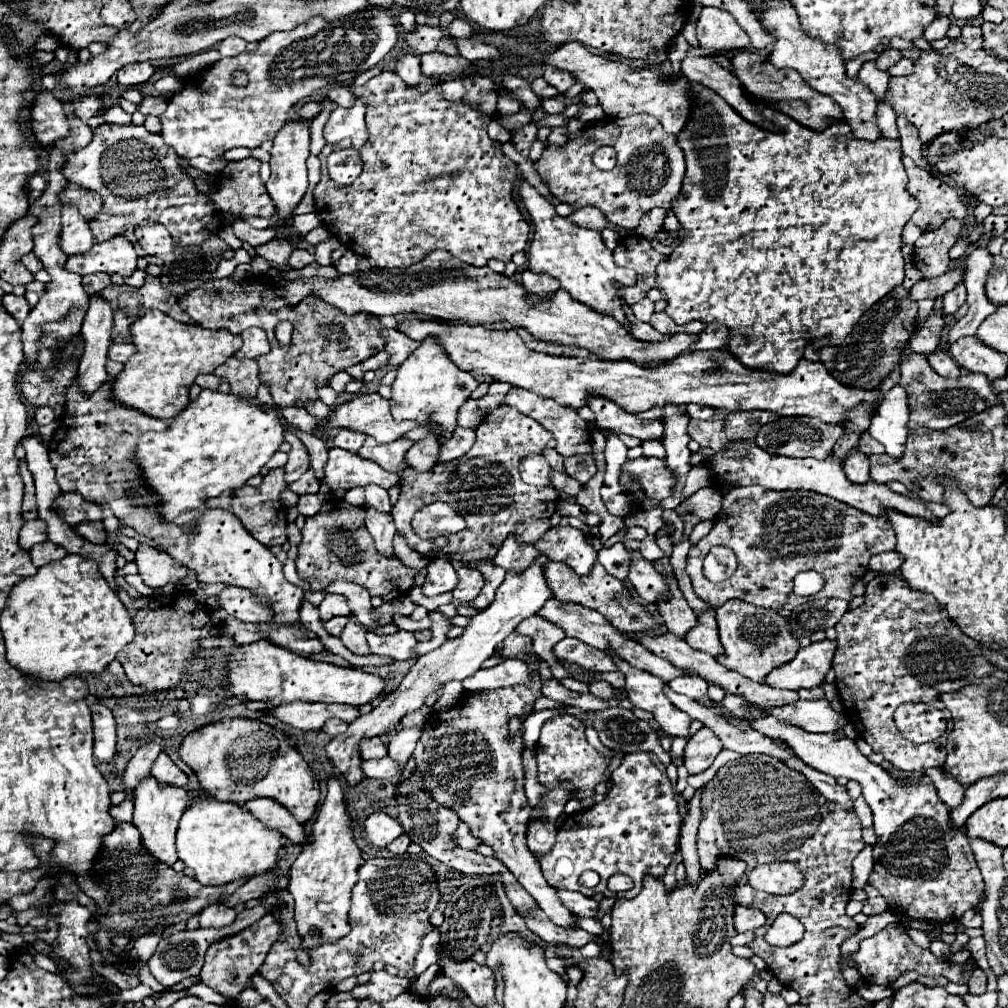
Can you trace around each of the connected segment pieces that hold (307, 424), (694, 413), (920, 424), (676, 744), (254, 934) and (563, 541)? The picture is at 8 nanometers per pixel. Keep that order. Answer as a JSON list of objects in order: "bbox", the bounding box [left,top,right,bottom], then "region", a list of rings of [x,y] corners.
[{"bbox":[282,406,320,434],"region":[[[302,406],[282,408],[282,416],[288,420],[288,424],[292,424],[292,426],[296,426],[296,428],[308,432],[308,434],[316,432],[316,430],[318,430],[318,424],[320,424],[320,422],[318,422],[314,416],[310,416],[310,414],[306,412],[306,408],[302,408]]]},{"bbox":[688,404,714,420],"region":[[[690,404],[688,406],[688,416],[690,418],[696,418],[696,420],[706,420],[714,414],[714,408],[706,408],[706,406],[700,406],[700,404]]]},{"bbox":[900,354,998,430],"region":[[[912,354],[906,362],[902,362],[902,380],[900,384],[908,392],[908,408],[910,420],[908,428],[932,428],[932,430],[946,430],[950,426],[968,420],[970,416],[986,410],[990,404],[998,402],[998,396],[992,392],[990,380],[980,374],[962,374],[958,378],[944,378],[938,376],[928,360],[920,354]]]},{"bbox":[670,738,688,766],"region":[[[674,738],[672,740],[672,748],[670,748],[670,756],[672,756],[672,762],[676,766],[682,764],[682,754],[684,754],[684,746],[686,746],[688,740],[682,740],[682,738]]]},{"bbox":[200,914,284,998],"region":[[[266,914],[262,920],[258,920],[250,928],[238,932],[238,936],[230,936],[226,940],[220,940],[218,944],[212,944],[212,948],[206,954],[206,964],[200,972],[202,982],[226,998],[238,998],[242,990],[252,986],[252,976],[258,972],[272,944],[278,942],[282,936],[284,936],[282,922],[276,916]]]},{"bbox":[534,526,598,574],"region":[[[572,526],[550,528],[534,546],[548,560],[564,562],[576,574],[588,574],[598,556],[596,550],[586,542],[582,530]]]}]

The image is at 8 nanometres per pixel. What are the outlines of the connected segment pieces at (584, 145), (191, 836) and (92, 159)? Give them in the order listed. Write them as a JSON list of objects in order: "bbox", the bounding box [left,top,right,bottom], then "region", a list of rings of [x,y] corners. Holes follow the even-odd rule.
[{"bbox":[536,114,686,228],"region":[[[636,114],[626,120],[608,118],[588,124],[576,140],[568,140],[560,148],[546,146],[542,158],[536,162],[536,170],[550,192],[574,210],[596,206],[608,222],[624,228],[638,228],[642,216],[652,208],[670,208],[670,202],[680,192],[686,162],[676,136],[666,134],[654,116]],[[600,146],[612,146],[616,150],[618,164],[610,172],[598,170],[592,164],[592,154]]]},{"bbox":[176,798,282,886],"region":[[[214,798],[194,802],[180,818],[176,834],[178,858],[192,868],[198,882],[206,886],[220,886],[270,870],[278,860],[280,846],[282,834],[278,830],[264,826],[246,808]]]},{"bbox":[62,124,222,246],"region":[[[100,124],[88,146],[66,154],[62,174],[68,182],[82,184],[102,196],[102,210],[90,220],[96,242],[122,234],[134,244],[134,226],[142,220],[154,220],[164,224],[180,246],[202,244],[220,232],[222,218],[208,206],[206,194],[198,192],[192,178],[184,174],[180,160],[160,134],[150,134],[144,126]]]}]

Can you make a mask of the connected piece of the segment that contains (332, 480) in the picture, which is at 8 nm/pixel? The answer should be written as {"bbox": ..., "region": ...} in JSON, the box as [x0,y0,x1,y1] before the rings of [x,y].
{"bbox":[322,448,402,490],"region":[[[330,448],[328,450],[328,464],[326,464],[326,478],[322,480],[332,490],[338,488],[356,488],[366,484],[378,484],[382,488],[402,486],[402,478],[398,474],[390,474],[384,468],[370,460],[362,460],[358,454]]]}

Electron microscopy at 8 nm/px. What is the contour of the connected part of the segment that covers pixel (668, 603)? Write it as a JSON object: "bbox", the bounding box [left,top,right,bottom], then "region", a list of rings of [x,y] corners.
{"bbox":[658,578,698,638],"region":[[[666,578],[666,580],[670,584],[670,594],[668,594],[668,600],[658,602],[658,612],[662,614],[666,628],[672,634],[684,638],[686,632],[690,632],[698,620],[696,620],[696,614],[692,612],[692,608],[688,606],[688,602],[684,600],[684,596],[676,584],[676,578]]]}

